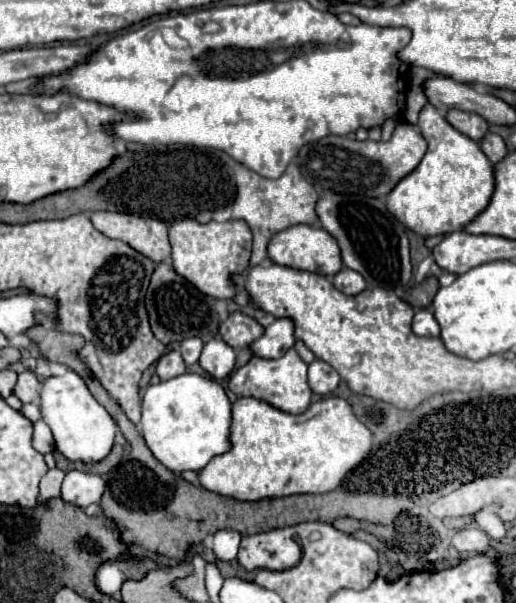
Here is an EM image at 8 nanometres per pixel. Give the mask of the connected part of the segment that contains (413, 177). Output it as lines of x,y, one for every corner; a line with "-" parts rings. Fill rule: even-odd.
426,104
418,118
418,128
422,136
428,142
428,152
422,158
420,166
408,174
390,194
388,194
388,210
396,220
402,220
406,228
416,232
422,238
428,236
440,236
450,234
454,230
462,230
466,224
470,224
478,212
486,210
486,204
490,204
490,196
494,194
494,164
486,160
486,154
482,152
480,144
452,128
446,118
438,114
438,110
432,104

